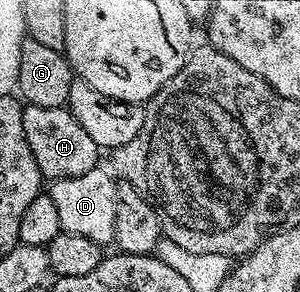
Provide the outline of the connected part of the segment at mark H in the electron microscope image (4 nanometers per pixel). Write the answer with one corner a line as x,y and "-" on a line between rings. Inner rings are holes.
43,105
23,106
23,133
27,137
27,145
31,145
31,157
35,157
35,165
39,165
42,180
83,177
83,173
98,166
99,149
83,130
83,125
75,121
68,106
55,109
43,109

